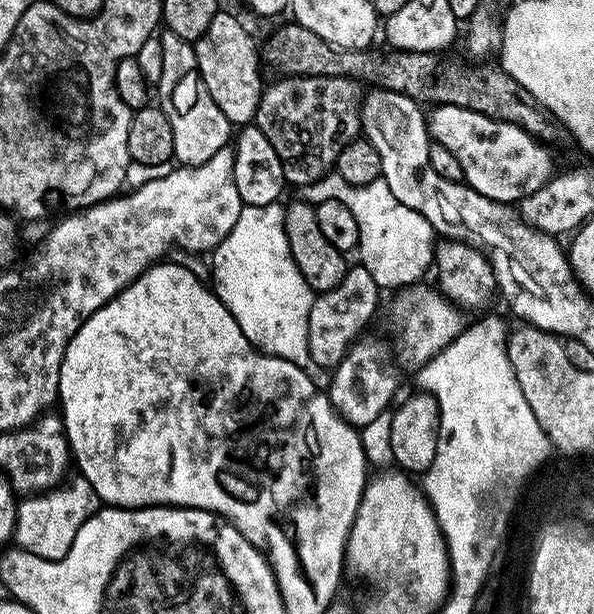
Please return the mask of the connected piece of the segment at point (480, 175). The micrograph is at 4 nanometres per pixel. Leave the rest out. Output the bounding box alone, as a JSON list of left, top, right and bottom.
[426,103,553,205]

